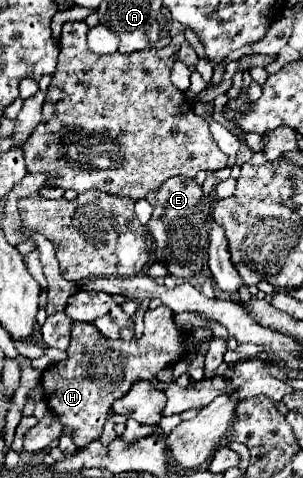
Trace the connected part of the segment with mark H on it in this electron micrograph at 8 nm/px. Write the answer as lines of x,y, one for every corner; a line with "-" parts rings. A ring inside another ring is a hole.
159,306
155,310
147,310
145,312
145,334
141,338
137,338
137,340
121,340
121,338
119,340
109,340
109,338
101,336
101,332
97,332
97,330
93,332
93,325
74,321
71,327
71,342
67,349
68,357
63,361
76,361
76,347
83,347
83,350
89,354
91,360
87,362
88,355
80,355
84,357
83,362
77,362
83,368
83,372
79,372
81,376
76,375
75,362
57,362
53,368
45,370
43,378
41,378
41,384
43,384
43,390
45,390
45,400
47,400
49,408
51,408
51,412
61,420
61,424
73,430
73,442
75,442
75,446
83,448
85,444
101,438
103,424
107,420
107,410
111,408
113,400
121,398
131,388
131,384
137,382
137,378
151,380
163,368
181,362
187,356
185,342
187,342
187,332
181,330
173,322
173,314
171,314
171,310
167,306

